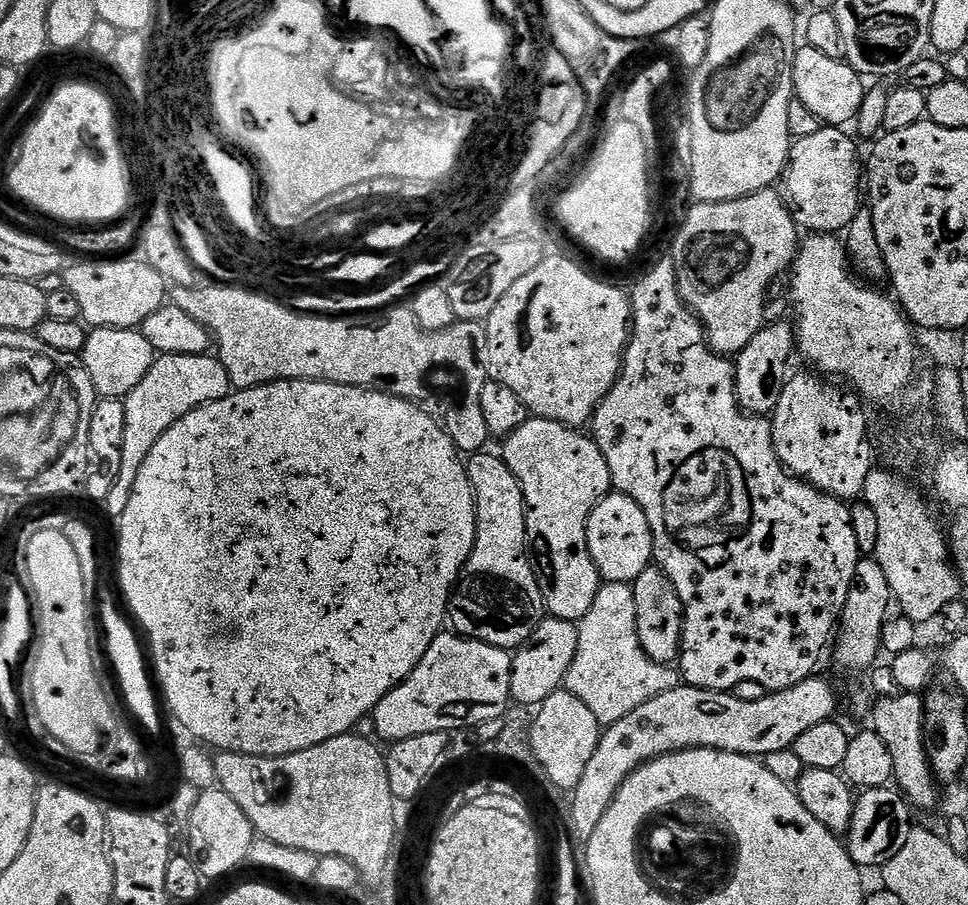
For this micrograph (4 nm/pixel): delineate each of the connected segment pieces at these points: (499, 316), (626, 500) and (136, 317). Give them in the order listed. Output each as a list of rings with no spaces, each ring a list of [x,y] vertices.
[[[549,255],[526,278],[514,282],[488,316],[488,379],[510,386],[532,416],[583,429],[620,376],[631,326],[632,301],[627,291],[595,280],[586,269],[564,256]]]
[[[611,491],[594,506],[588,519],[586,542],[590,546],[590,558],[600,572],[601,581],[609,584],[631,584],[653,563],[652,531],[642,514],[642,506],[626,494]]]
[[[88,258],[84,264],[76,264],[64,272],[64,286],[74,294],[80,307],[80,320],[92,328],[134,328],[139,329],[154,314],[154,310],[166,303],[166,282],[143,259],[128,258]]]

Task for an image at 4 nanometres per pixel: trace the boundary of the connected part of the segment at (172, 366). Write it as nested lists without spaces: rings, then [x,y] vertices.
[[[163,354],[157,355],[154,366],[150,366],[150,374],[130,390],[128,396],[123,397],[126,406],[126,427],[122,437],[122,466],[118,469],[118,478],[112,483],[110,494],[103,500],[102,508],[112,515],[112,518],[120,517],[126,510],[126,502],[130,502],[130,494],[134,490],[134,482],[138,478],[138,470],[142,470],[142,462],[146,462],[150,450],[154,450],[154,442],[178,422],[178,418],[186,418],[190,410],[198,410],[198,406],[206,406],[210,402],[218,402],[226,398],[233,391],[232,383],[228,377],[226,366],[215,355],[205,354]]]

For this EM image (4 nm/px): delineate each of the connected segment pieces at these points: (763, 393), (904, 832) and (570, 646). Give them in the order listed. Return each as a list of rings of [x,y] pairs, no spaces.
[[[776,320],[760,328],[750,342],[737,352],[734,357],[736,365],[736,397],[741,408],[754,416],[771,417],[772,411],[778,406],[778,398],[782,398],[782,390],[786,390],[790,379],[788,363],[798,352],[796,329],[791,323]]]
[[[895,787],[869,788],[861,791],[856,796],[854,814],[850,818],[850,826],[846,833],[846,847],[850,858],[861,870],[868,870],[868,868],[883,869],[884,864],[890,862],[890,858],[894,858],[894,854],[898,854],[898,850],[902,850],[902,846],[906,846],[906,838],[914,827],[912,815],[914,815],[913,809]]]
[[[548,616],[530,634],[530,638],[521,648],[515,649],[512,658],[512,677],[510,690],[512,700],[520,706],[538,706],[550,694],[564,688],[564,679],[570,670],[570,662],[574,662],[574,654],[578,654],[579,627],[571,620],[563,620],[557,616]]]

